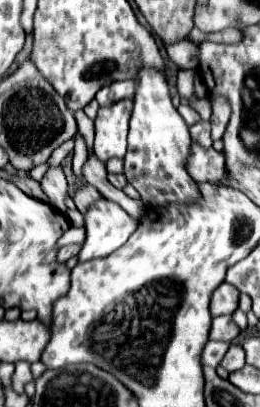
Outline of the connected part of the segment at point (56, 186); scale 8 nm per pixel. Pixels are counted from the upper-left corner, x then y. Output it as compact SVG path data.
M51 167L45 177L41 179L41 189L45 191L45 195L49 197L49 203L59 209L65 211L65 199L67 199L67 179L61 167Z

